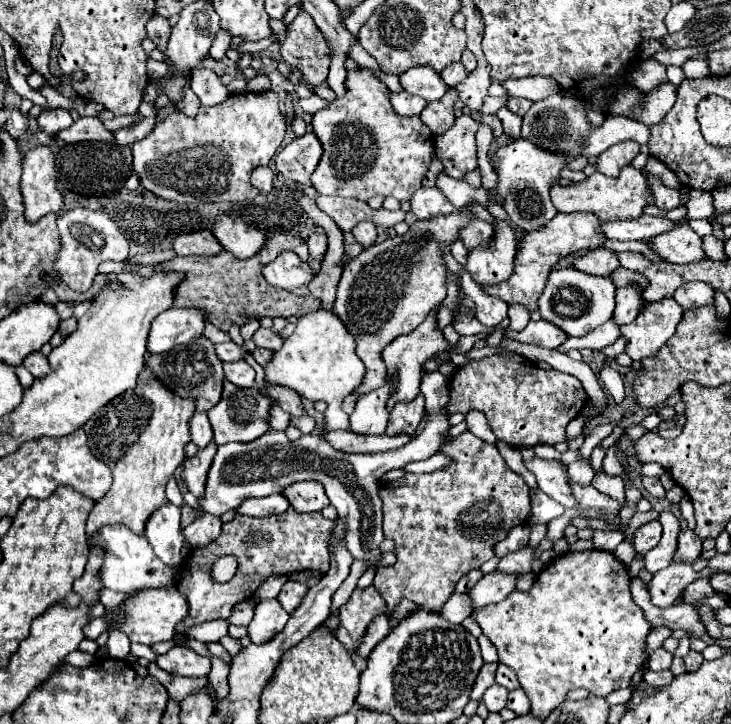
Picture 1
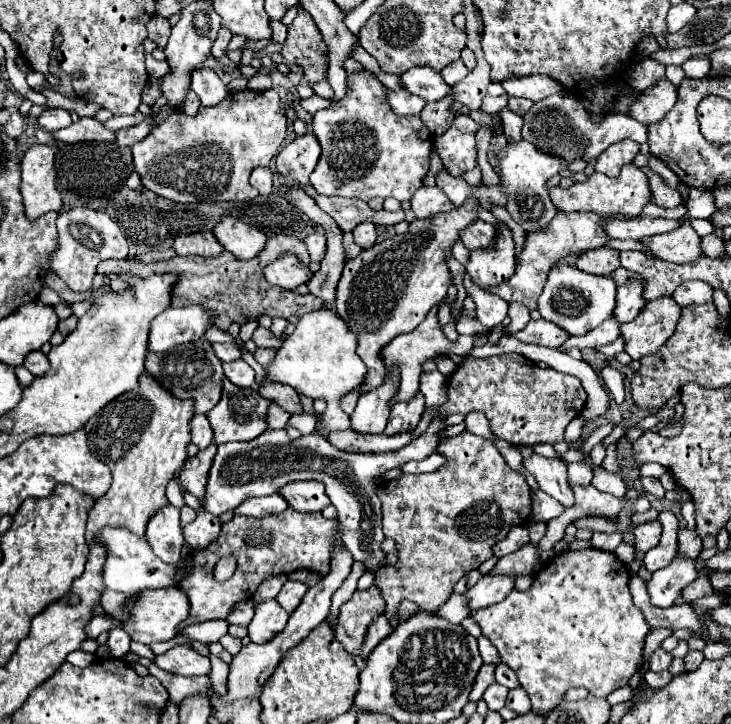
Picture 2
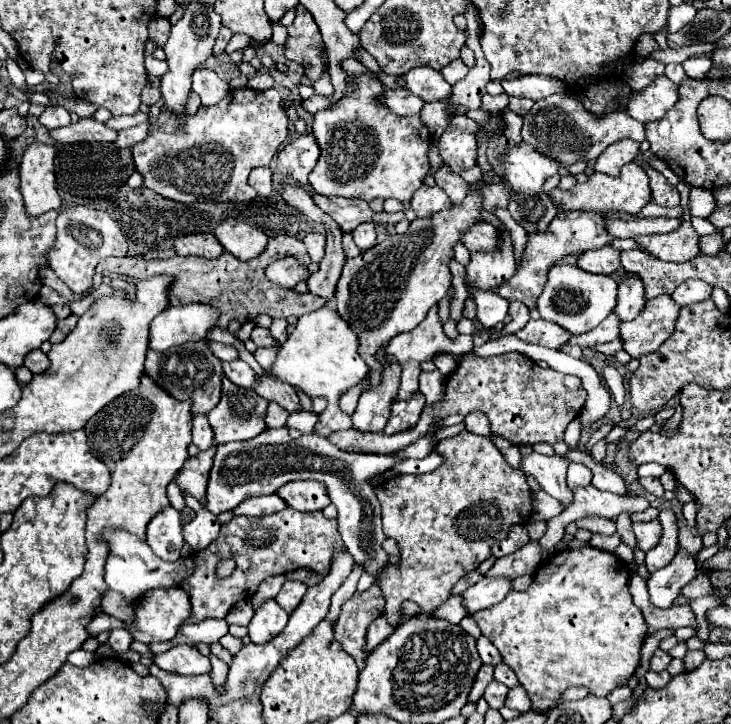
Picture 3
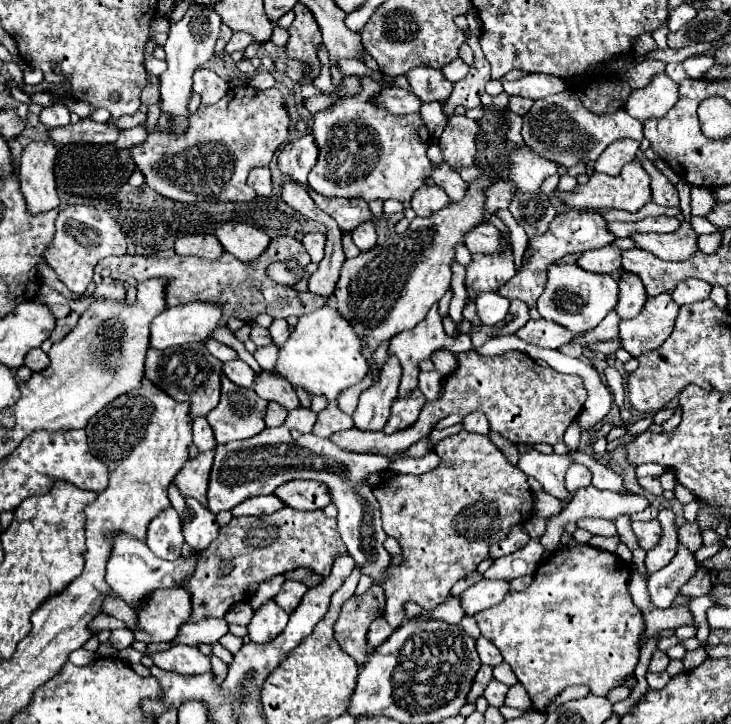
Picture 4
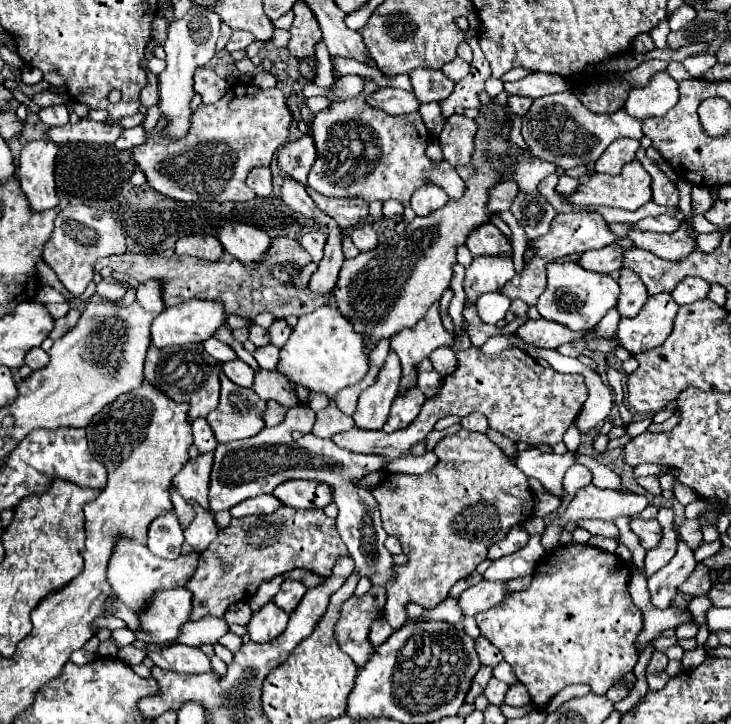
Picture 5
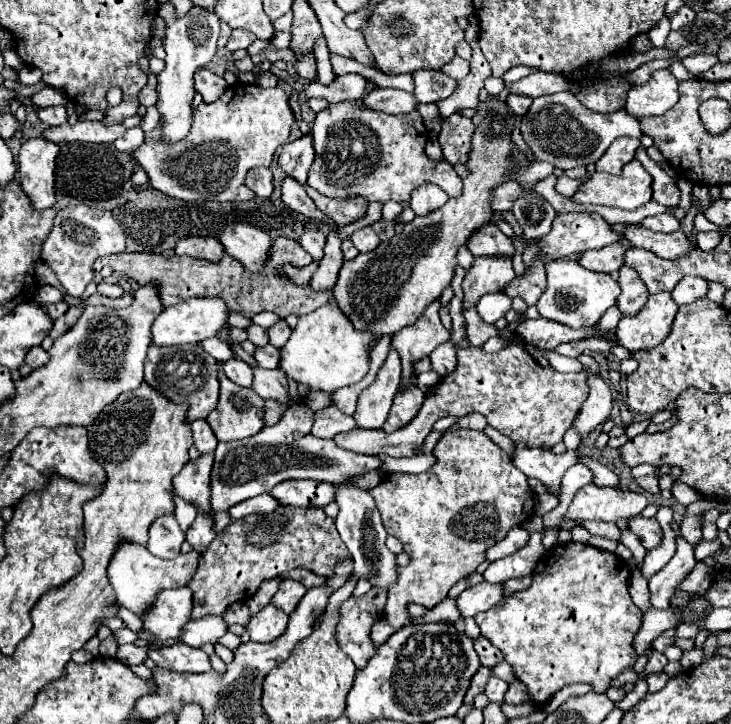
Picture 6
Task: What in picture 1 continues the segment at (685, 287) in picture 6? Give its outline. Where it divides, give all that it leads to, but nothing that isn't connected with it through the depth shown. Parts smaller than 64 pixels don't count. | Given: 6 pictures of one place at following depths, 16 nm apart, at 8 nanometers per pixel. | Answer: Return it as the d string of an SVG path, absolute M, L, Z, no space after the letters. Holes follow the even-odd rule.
M690 282L690 284L682 284L680 288L676 288L672 298L682 308L696 308L696 306L714 302L714 290L708 288L708 284L704 282Z

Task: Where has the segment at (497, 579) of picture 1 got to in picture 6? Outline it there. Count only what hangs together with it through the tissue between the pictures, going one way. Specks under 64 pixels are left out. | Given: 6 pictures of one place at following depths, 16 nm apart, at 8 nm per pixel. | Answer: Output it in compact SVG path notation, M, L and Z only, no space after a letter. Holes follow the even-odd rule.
M482 582L478 586L464 590L456 598L456 606L458 606L462 618L470 618L470 616L476 616L480 612L490 610L500 600L502 600L502 584Z

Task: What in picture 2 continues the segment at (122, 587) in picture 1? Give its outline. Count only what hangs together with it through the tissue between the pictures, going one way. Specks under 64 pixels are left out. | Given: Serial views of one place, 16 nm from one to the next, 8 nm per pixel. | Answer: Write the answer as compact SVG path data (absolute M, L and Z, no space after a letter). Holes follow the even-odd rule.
M104 528L104 532L100 534L100 542L108 546L108 556L104 564L104 584L114 592L122 592L126 600L136 598L140 592L148 588L176 586L192 568L190 559L186 559L185 565L181 565L181 568L173 568L170 564L164 564L158 556L154 556L152 548L148 548L146 538L138 538L136 534L124 528Z

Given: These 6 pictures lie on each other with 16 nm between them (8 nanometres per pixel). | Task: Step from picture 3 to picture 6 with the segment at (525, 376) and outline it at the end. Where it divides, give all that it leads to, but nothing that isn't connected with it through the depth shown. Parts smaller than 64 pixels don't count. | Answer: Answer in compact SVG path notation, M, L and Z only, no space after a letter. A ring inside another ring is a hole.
M502 330L500 338L506 340L506 346L496 354L488 354L476 346L460 348L456 370L444 376L436 386L436 392L424 398L420 412L408 426L392 434L386 434L382 428L356 428L352 432L336 436L334 442L340 448L358 454L388 454L392 458L414 456L414 450L424 442L426 434L430 434L438 418L466 416L470 412L480 412L482 416L486 416L486 422L508 436L514 444L552 448L554 444L562 442L562 436L572 426L576 412L588 398L588 382L584 372L562 374L552 368L542 368L528 354L528 350L520 342L516 342L516 332Z

